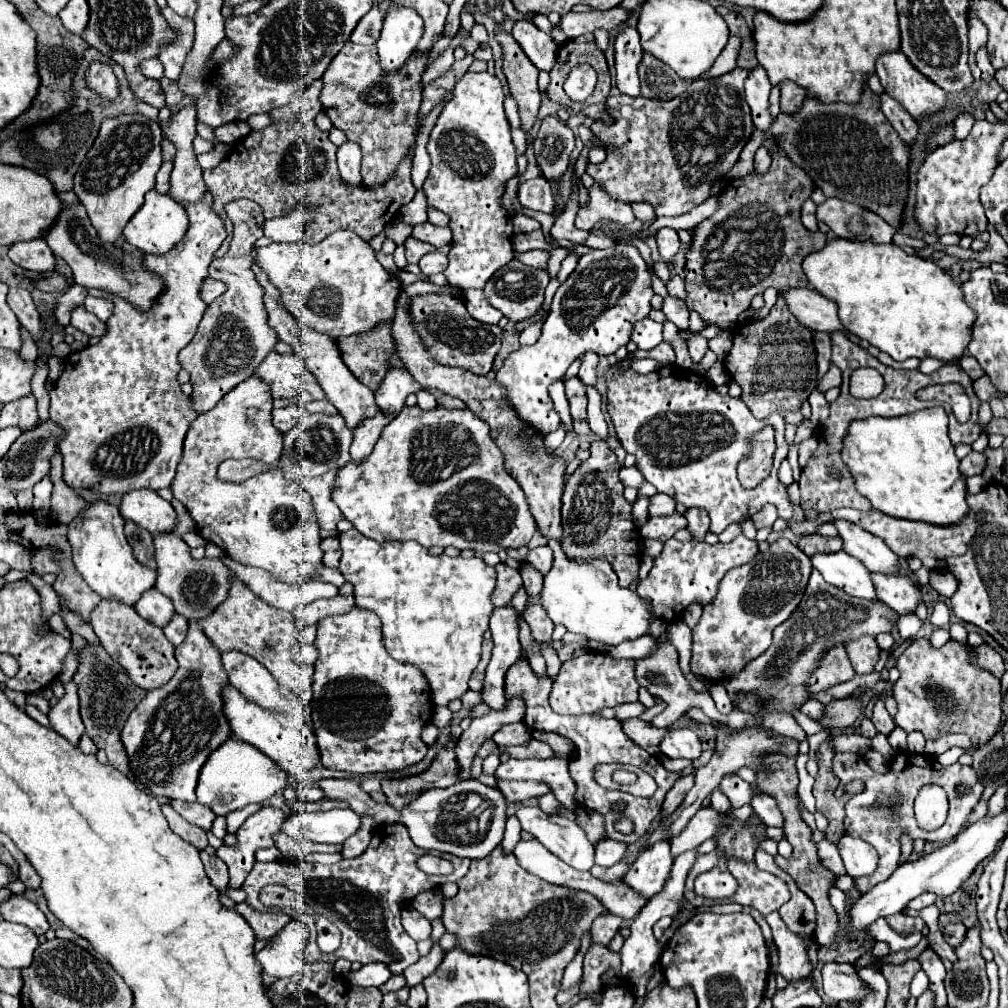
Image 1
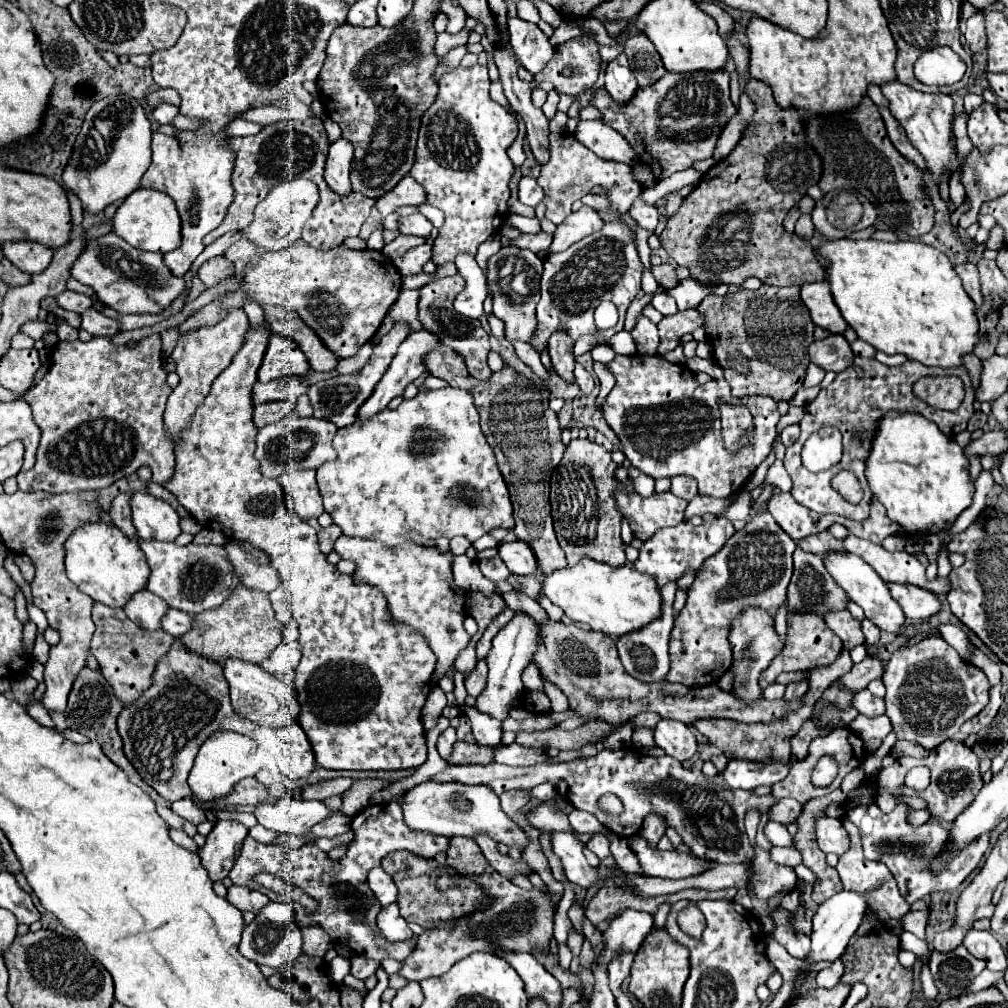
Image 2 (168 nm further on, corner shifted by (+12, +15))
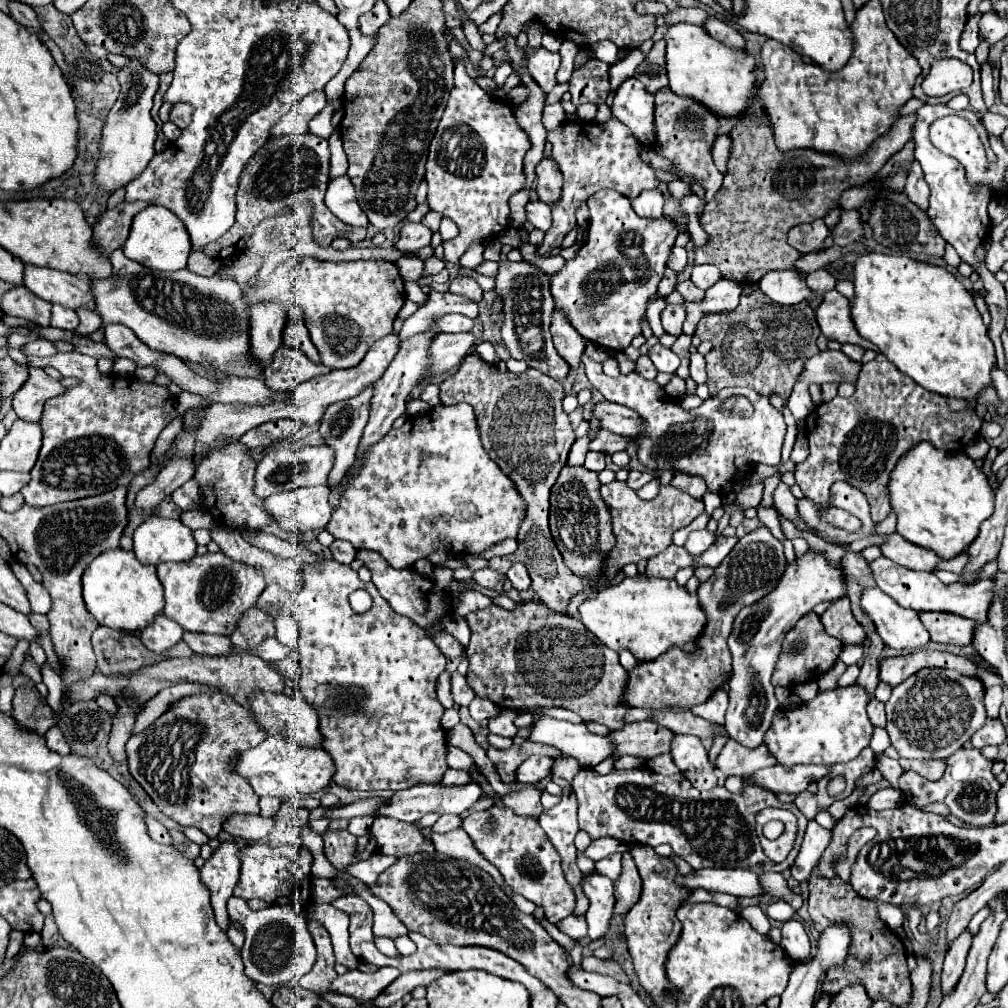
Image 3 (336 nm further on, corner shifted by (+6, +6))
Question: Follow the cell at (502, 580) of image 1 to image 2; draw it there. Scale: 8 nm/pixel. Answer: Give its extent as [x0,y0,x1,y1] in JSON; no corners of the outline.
[478,556,510,584]

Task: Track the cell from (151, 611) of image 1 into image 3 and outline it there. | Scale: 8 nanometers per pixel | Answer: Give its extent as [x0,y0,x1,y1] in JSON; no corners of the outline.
[140,615,184,657]

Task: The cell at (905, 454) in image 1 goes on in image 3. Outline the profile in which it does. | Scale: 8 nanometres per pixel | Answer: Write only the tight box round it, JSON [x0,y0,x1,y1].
[888,441,994,559]

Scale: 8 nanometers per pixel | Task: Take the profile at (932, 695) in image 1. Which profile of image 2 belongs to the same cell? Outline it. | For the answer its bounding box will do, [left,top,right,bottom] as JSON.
[882,634,990,750]

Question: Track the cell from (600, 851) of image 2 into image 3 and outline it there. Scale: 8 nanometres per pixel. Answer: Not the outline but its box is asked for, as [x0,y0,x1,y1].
[596,853,622,881]

